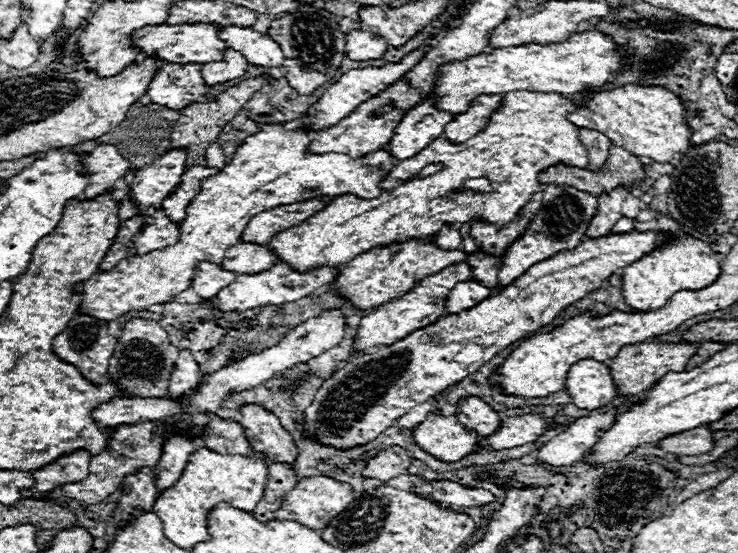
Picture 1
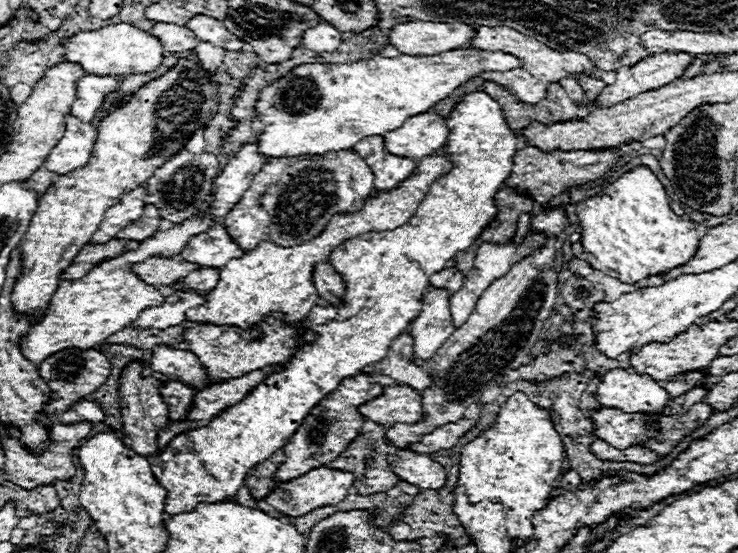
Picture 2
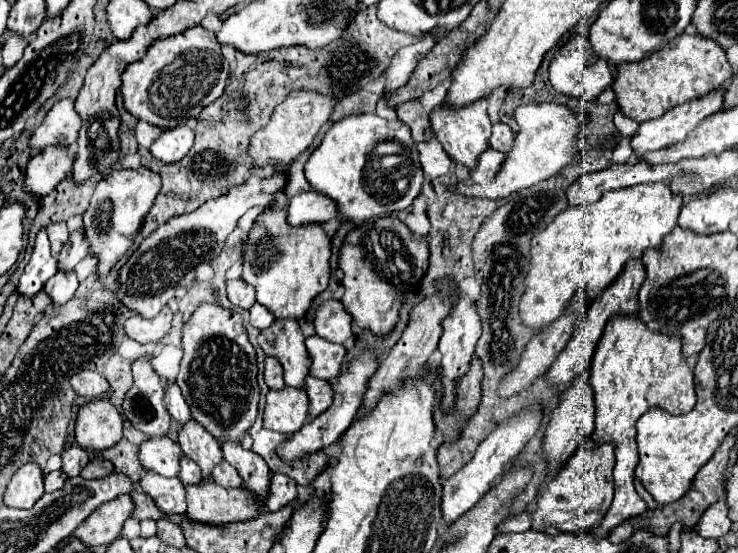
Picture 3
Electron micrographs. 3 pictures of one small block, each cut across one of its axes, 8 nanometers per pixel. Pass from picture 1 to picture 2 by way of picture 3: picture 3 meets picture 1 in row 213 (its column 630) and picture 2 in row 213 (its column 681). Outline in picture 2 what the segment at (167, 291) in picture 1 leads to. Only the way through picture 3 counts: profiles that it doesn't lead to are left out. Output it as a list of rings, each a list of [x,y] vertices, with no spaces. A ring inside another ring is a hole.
[[[198,212],[192,218],[188,218],[180,224],[174,224],[168,230],[158,230],[156,236],[152,236],[152,240],[144,240],[144,244],[140,244],[138,250],[130,250],[130,252],[124,252],[122,256],[100,262],[84,278],[62,280],[58,284],[56,294],[50,300],[46,316],[40,322],[30,326],[28,334],[22,338],[20,350],[36,366],[42,360],[46,360],[48,356],[52,356],[54,352],[60,352],[64,348],[90,350],[98,342],[112,336],[114,332],[132,324],[140,316],[142,310],[164,304],[166,298],[158,292],[158,288],[142,282],[132,272],[132,266],[138,262],[144,262],[146,258],[152,258],[152,256],[166,256],[166,258],[178,256],[188,246],[188,240],[192,236],[206,232],[208,228],[212,228],[216,224],[222,224],[222,222],[214,220],[208,212]]]

